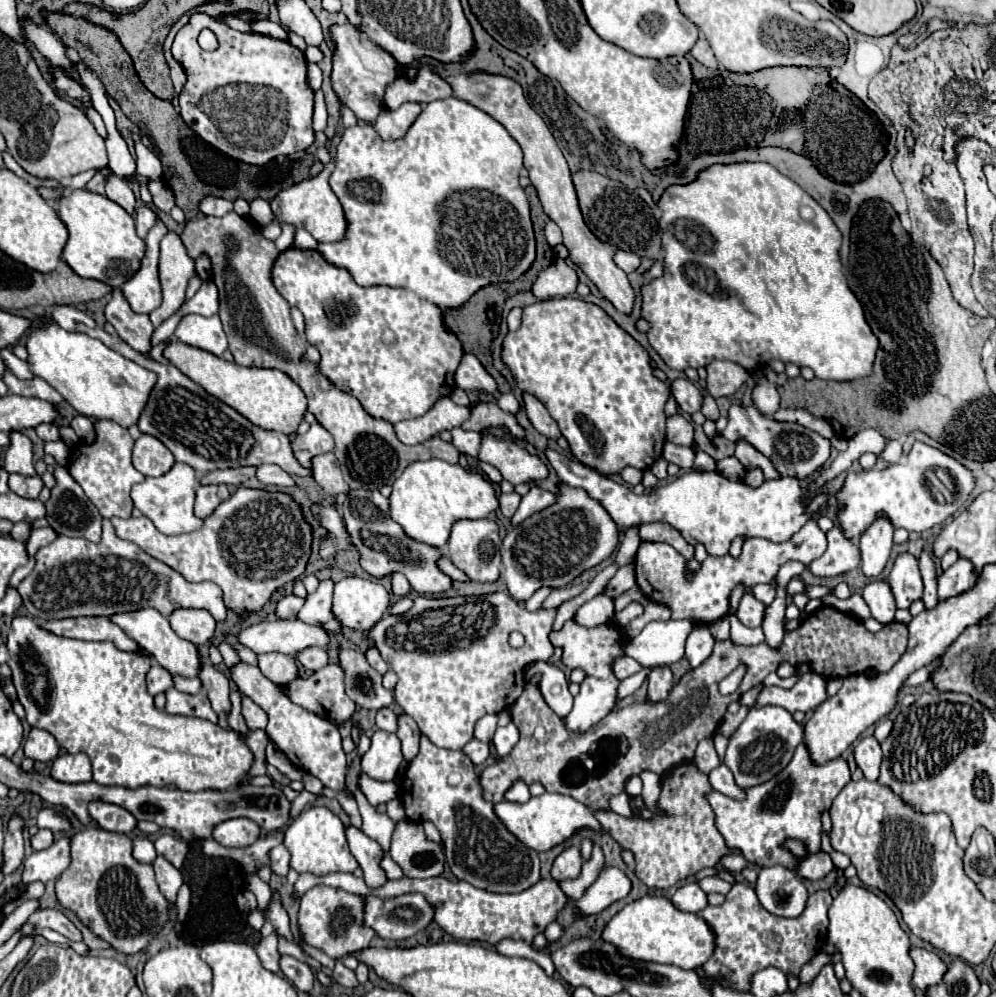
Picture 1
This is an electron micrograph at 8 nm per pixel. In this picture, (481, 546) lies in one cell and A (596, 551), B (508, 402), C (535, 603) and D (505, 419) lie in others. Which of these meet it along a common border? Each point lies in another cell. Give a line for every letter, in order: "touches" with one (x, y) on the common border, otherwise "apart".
A: touches (500, 556)
B: apart
C: apart
D: apart

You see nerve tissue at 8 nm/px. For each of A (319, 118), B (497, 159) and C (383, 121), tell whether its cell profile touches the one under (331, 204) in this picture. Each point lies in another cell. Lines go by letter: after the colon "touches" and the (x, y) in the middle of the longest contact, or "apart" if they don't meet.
A: apart
B: touches (340, 205)
C: apart

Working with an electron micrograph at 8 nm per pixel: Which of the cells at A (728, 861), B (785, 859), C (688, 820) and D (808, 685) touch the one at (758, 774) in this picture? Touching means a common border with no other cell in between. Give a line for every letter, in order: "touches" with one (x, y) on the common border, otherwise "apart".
A: apart
B: touches (778, 772)
C: apart
D: touches (780, 707)

